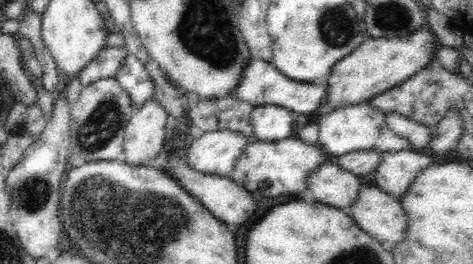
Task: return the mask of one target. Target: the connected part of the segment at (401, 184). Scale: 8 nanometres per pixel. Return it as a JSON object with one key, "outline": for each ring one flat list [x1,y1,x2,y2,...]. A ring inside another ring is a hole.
{"outline":[[412,149,384,152,375,169,373,183,400,199,423,169,434,165,433,155]]}

